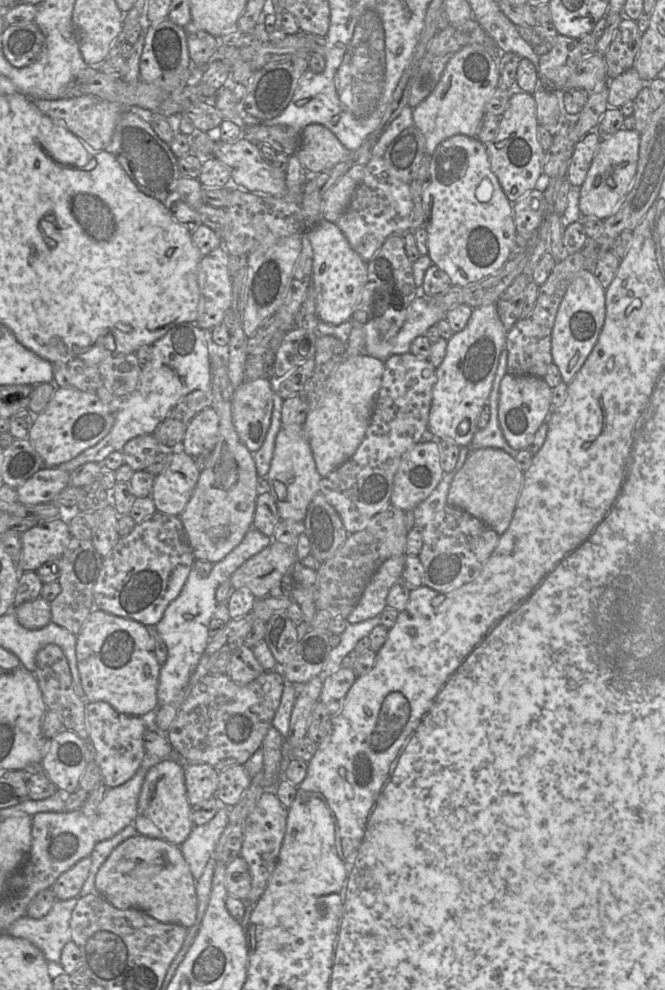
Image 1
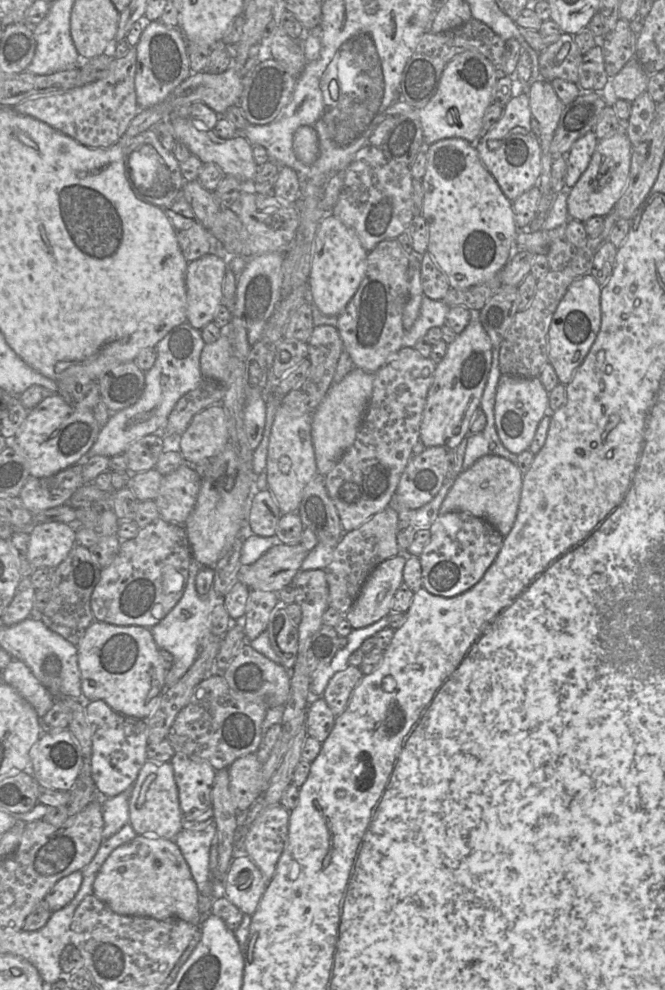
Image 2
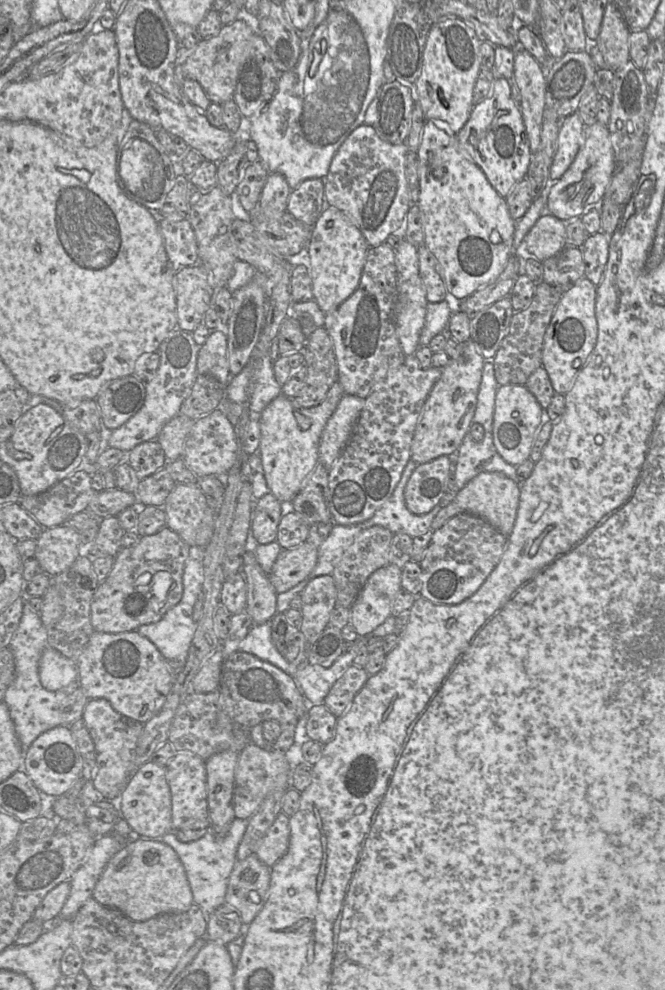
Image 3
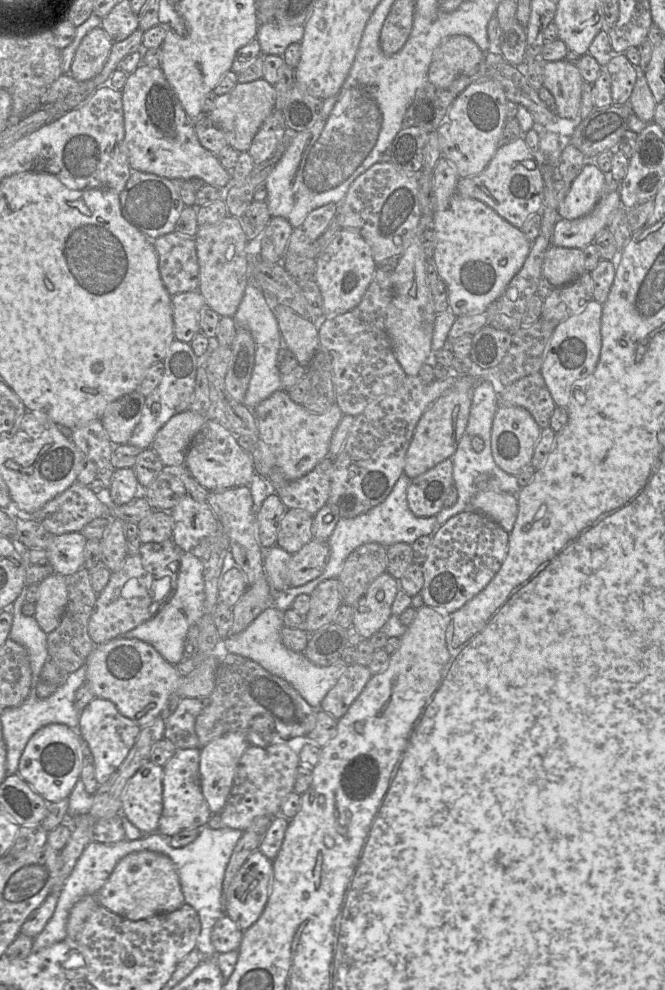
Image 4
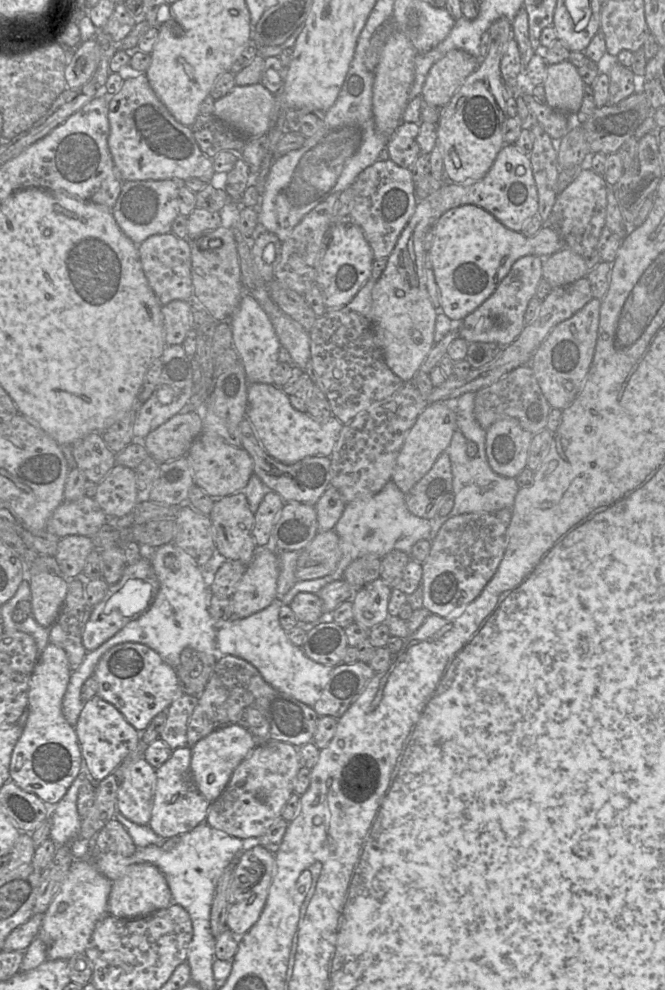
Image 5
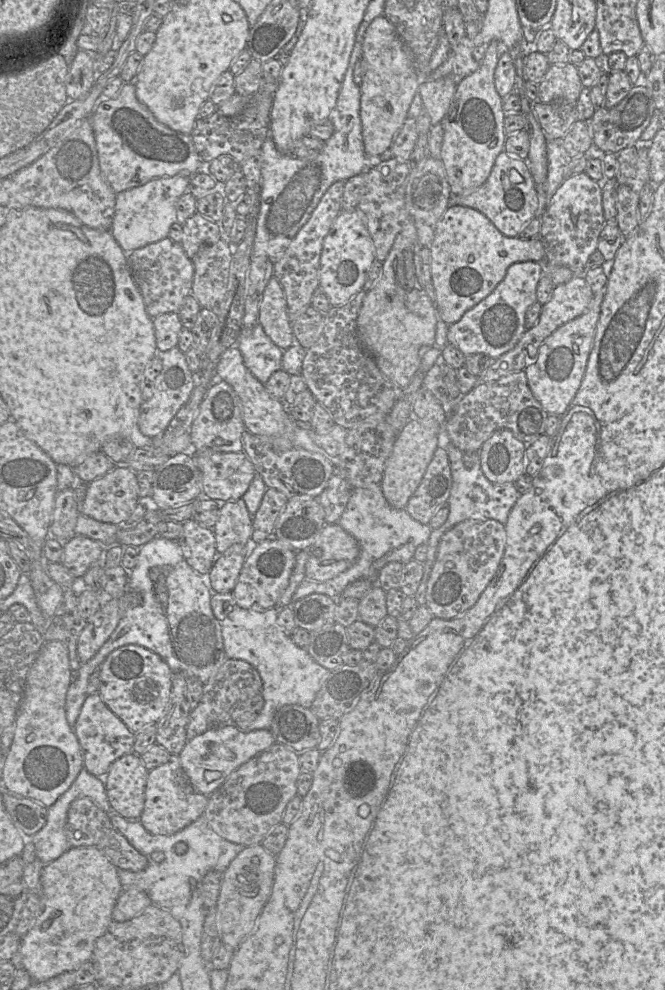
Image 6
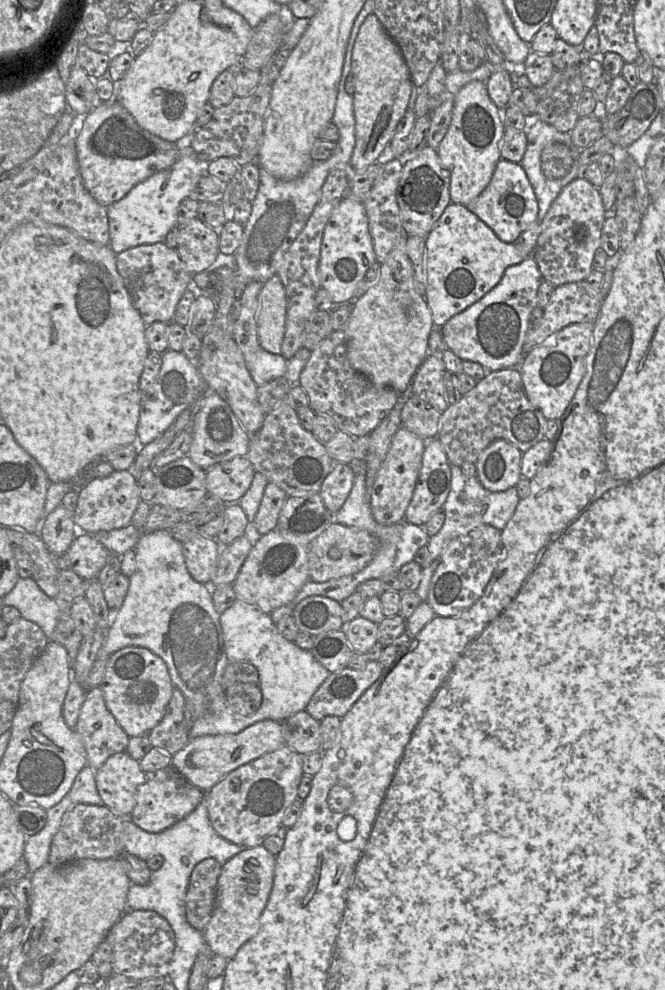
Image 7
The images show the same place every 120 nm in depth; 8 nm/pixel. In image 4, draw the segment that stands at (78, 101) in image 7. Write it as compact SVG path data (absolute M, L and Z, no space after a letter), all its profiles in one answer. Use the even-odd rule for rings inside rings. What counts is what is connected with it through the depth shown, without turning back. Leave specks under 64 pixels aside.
M103 28L89 31L76 49L69 74L79 82L93 79L101 72L112 44Z

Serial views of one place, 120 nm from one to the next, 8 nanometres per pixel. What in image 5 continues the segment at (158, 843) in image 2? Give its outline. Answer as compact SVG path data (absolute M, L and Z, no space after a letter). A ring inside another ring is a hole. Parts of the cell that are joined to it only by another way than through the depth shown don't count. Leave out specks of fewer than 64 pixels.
M149 863L134 864L126 869L121 878L112 882L108 898L108 914L123 919L141 918L172 903L172 894L162 872Z

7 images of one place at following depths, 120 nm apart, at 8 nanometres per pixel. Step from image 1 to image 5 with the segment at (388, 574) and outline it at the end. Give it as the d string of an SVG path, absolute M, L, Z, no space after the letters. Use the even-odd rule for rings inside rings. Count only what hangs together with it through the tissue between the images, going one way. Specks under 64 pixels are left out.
M379 578L356 591L352 598L354 623L371 630L389 618L392 589Z

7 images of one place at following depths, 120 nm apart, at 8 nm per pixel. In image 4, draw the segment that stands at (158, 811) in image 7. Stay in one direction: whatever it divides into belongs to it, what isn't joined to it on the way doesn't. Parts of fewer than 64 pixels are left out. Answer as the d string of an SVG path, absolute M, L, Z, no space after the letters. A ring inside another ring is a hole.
M177 749L163 766L163 810L159 819L158 832L173 836L182 830L208 827L212 816L200 786L200 749Z

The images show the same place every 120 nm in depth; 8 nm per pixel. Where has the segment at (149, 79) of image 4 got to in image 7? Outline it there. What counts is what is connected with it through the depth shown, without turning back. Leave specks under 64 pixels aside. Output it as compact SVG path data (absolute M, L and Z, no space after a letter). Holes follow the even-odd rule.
M104 101L85 115L75 149L86 190L105 207L122 199L138 183L170 168L180 154L174 142L142 129L117 101Z

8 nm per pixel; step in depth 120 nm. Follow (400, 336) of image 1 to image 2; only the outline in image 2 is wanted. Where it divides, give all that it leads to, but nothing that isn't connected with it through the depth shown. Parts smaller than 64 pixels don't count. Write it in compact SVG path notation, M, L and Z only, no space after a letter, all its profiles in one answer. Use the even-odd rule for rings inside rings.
M424 295L417 320L408 331L404 331L402 346L414 347L419 340L425 339L430 328L440 328L447 323L446 316L450 308L444 301L433 300Z

